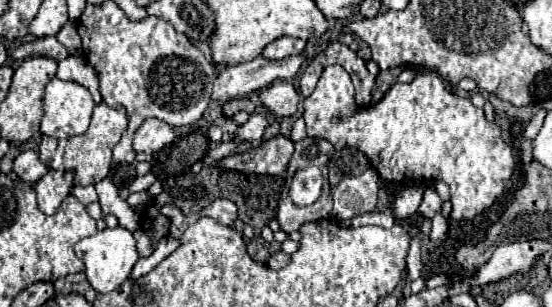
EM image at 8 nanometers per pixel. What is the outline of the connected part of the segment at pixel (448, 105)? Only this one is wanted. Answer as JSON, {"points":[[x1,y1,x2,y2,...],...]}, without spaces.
{"points":[[329,65,309,97,301,97,299,91,289,81,275,81,261,91,261,101,279,117,299,115,305,119,307,137,323,137,333,143,335,149,351,147,359,149,371,163,373,171,385,181,409,183,409,181,443,181,451,189,451,221,469,221,483,209,495,203,495,199,505,191,507,181,513,175,513,153,511,147,501,137,501,125,487,121,483,109,475,107,469,97,459,97,443,87,443,79,435,71,419,73,411,83,395,83,379,103,371,107,355,105,355,91,349,75,341,65]]}

